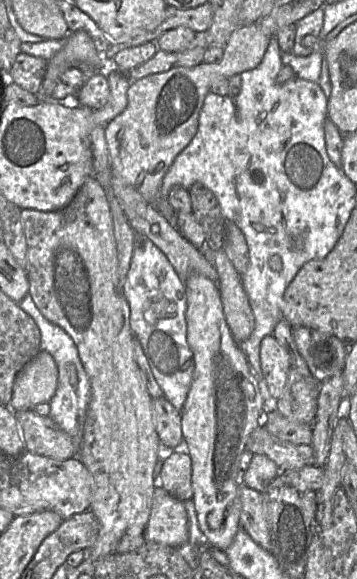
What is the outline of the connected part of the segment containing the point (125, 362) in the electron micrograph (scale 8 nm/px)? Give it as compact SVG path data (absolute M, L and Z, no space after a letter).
M93 175L89 176L78 190L72 201L60 210L39 211L33 209L22 209L21 223L27 244L26 274L29 280L29 294L31 295L36 307L41 312L41 314L50 322L64 329L73 339L77 346L79 357L89 377L91 385L91 399L84 423L82 445L78 458L88 469L93 479L93 495L89 510L92 511L99 523L98 537L91 547L84 549L84 553L85 558L88 557L97 562L102 557L115 552L118 541L126 532L140 534L144 532L144 529L148 523L155 488L154 468L159 458L159 449L161 446L161 442L153 420L153 398L148 392L146 379L135 359L133 333L130 327L129 304L122 292L118 292L116 289L118 257L113 231L112 216L106 193L96 178Z

